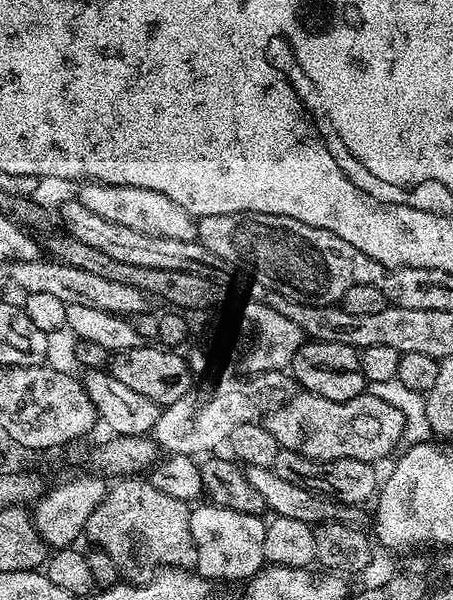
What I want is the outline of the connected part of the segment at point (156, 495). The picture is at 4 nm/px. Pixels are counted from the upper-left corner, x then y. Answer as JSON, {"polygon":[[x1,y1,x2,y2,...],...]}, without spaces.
{"polygon":[[122,476,115,482,118,483,107,489,96,512,88,516,85,537,112,556,119,575,126,580,146,582,163,568,193,567,198,553,192,538,191,507,176,500,176,496,160,492,160,488,152,488,142,476]]}

